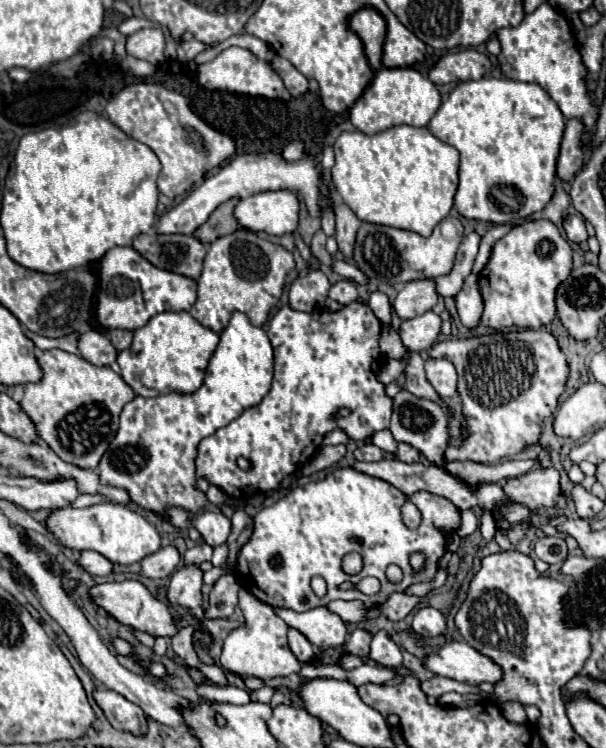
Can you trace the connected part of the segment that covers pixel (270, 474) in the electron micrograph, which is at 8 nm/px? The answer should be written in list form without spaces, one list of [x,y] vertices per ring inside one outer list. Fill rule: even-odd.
[[[352,302],[340,312],[320,310],[310,314],[284,306],[270,320],[268,338],[274,348],[274,380],[270,392],[258,406],[248,408],[240,418],[204,438],[198,446],[198,478],[208,478],[210,484],[218,486],[226,496],[232,496],[234,500],[246,498],[250,492],[274,490],[284,476],[300,470],[318,452],[322,438],[330,430],[342,428],[352,440],[364,440],[374,432],[388,428],[392,414],[392,398],[386,396],[384,386],[378,382],[378,370],[382,362],[382,352],[378,348],[380,320],[374,316],[368,304]],[[342,408],[348,408],[352,414],[336,418],[338,410]],[[240,456],[250,460],[248,470],[240,470],[236,466],[236,458]]]

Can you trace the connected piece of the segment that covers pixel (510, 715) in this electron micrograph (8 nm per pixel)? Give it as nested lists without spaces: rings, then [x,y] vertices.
[[[507,701],[501,705],[503,716],[510,722],[516,722],[516,724],[524,724],[528,718],[526,718],[526,712],[522,708],[520,702]]]

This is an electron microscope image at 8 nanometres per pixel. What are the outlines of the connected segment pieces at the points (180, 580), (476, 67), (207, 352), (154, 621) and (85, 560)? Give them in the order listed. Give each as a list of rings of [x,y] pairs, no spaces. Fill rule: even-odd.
[[[184,564],[172,574],[168,588],[168,602],[188,608],[196,618],[204,616],[202,610],[202,570],[198,564]]]
[[[466,48],[442,56],[430,70],[430,80],[434,84],[478,80],[486,72],[490,72],[490,58],[482,52],[476,52],[474,48]]]
[[[162,312],[134,330],[130,348],[122,350],[116,362],[124,382],[144,398],[168,394],[170,390],[196,392],[204,380],[204,370],[216,344],[218,334],[196,322],[190,312]]]
[[[126,580],[126,582],[104,582],[104,584],[96,584],[94,588],[90,588],[90,594],[94,598],[94,602],[98,606],[102,606],[106,612],[110,612],[116,620],[120,620],[122,624],[138,630],[138,632],[144,632],[144,634],[150,634],[154,638],[166,638],[170,640],[172,636],[176,636],[178,632],[178,626],[176,626],[176,620],[172,616],[172,610],[166,602],[154,598],[140,582],[136,580]]]
[[[80,552],[78,564],[92,576],[110,576],[114,570],[114,564],[98,552]]]

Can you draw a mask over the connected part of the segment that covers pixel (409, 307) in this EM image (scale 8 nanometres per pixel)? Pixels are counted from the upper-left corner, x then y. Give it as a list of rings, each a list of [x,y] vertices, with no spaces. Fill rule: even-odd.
[[[414,280],[402,286],[402,290],[398,292],[392,304],[392,310],[402,320],[408,320],[408,318],[424,314],[426,310],[432,310],[436,300],[438,296],[436,296],[432,280]]]

